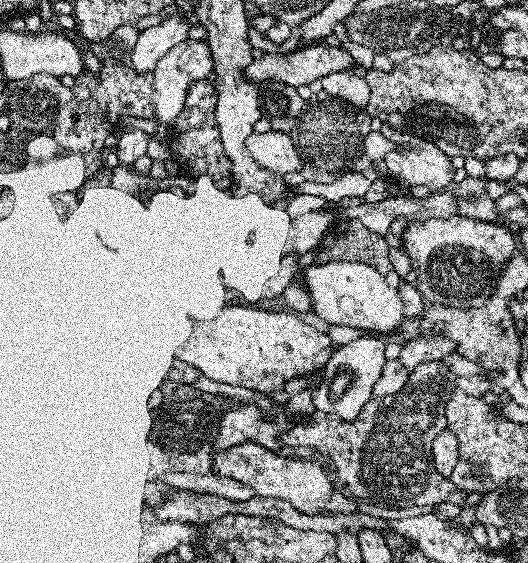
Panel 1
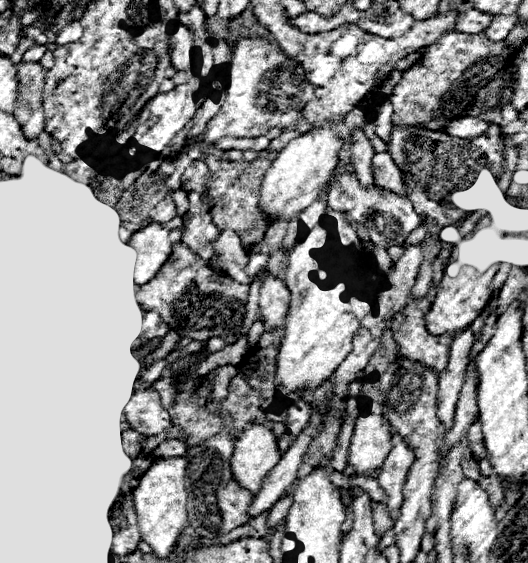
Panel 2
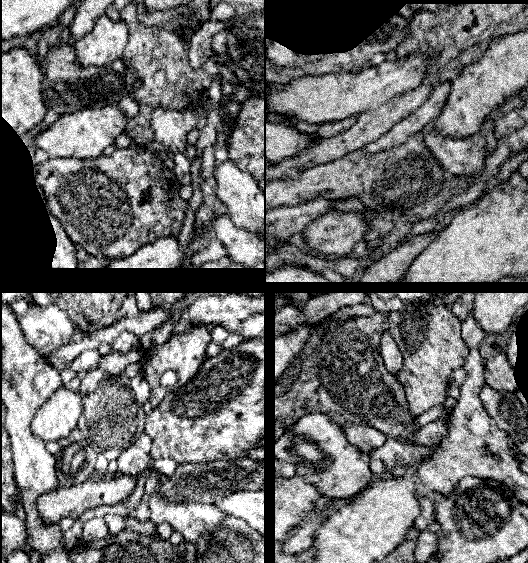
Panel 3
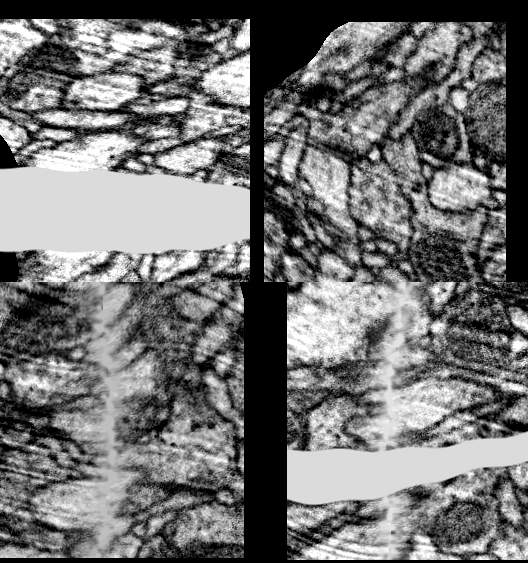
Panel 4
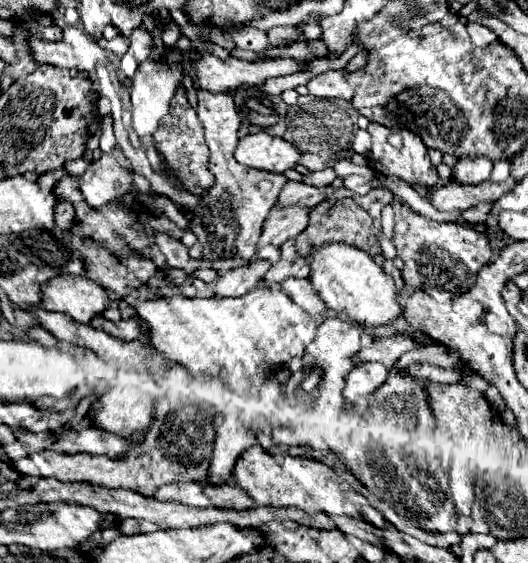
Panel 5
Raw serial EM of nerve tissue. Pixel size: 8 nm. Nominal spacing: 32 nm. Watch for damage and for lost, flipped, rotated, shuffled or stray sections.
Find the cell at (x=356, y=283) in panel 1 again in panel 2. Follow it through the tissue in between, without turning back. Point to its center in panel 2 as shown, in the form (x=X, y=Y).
(x=303, y=167)

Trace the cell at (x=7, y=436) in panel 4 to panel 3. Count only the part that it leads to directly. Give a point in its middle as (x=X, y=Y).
(x=125, y=341)

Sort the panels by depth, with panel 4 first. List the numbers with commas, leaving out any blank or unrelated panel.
4, 2, 5, 3, 1

